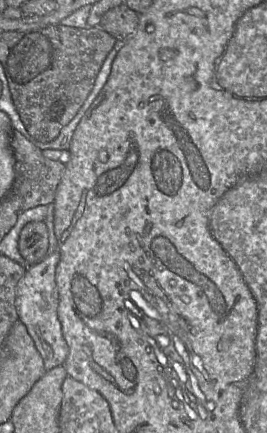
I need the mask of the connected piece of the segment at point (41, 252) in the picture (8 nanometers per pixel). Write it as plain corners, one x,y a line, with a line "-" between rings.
45,221
27,223
21,230
18,248
29,265
41,262
49,248
48,229

